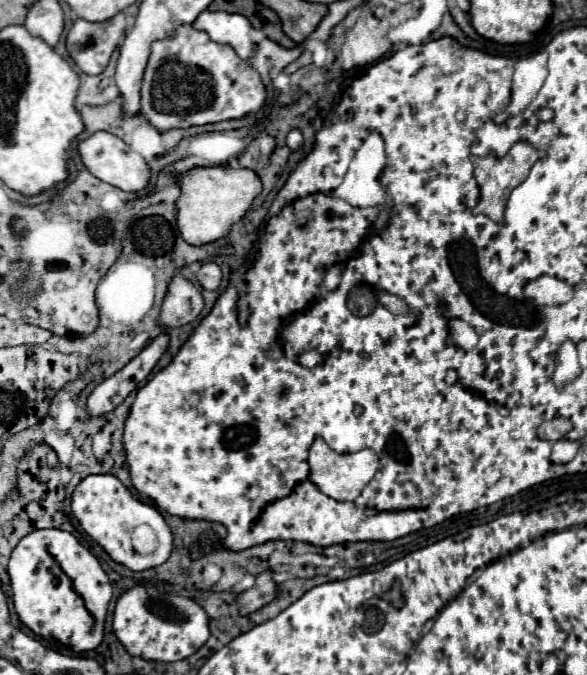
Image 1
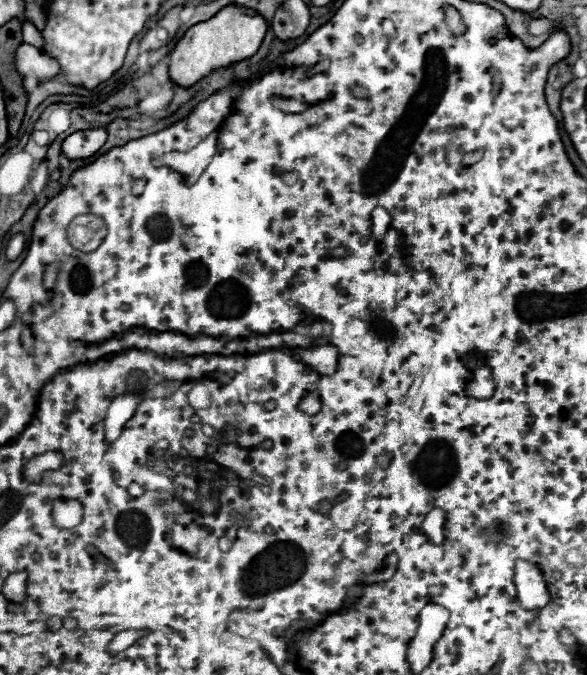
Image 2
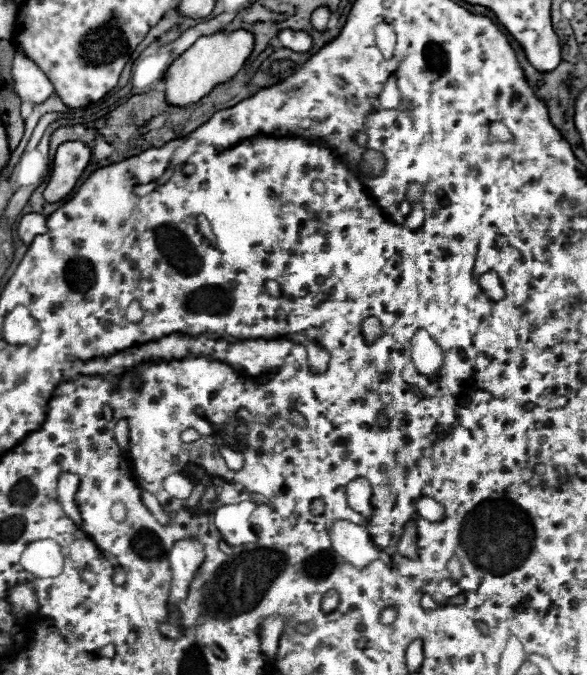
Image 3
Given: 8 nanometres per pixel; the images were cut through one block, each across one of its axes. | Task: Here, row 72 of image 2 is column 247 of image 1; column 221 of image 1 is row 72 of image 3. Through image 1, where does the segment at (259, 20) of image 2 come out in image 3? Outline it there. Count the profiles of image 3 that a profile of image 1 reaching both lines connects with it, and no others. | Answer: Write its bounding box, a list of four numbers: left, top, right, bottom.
[166,30,254,106]

